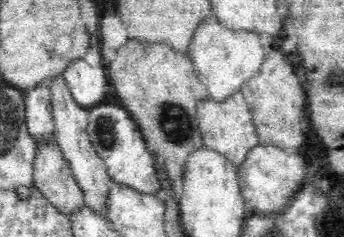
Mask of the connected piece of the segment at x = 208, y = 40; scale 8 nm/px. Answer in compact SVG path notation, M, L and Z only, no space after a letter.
M215 16L205 20L195 32L188 56L193 60L199 80L207 88L210 98L218 103L241 92L244 83L259 76L266 58L257 33L229 30Z

